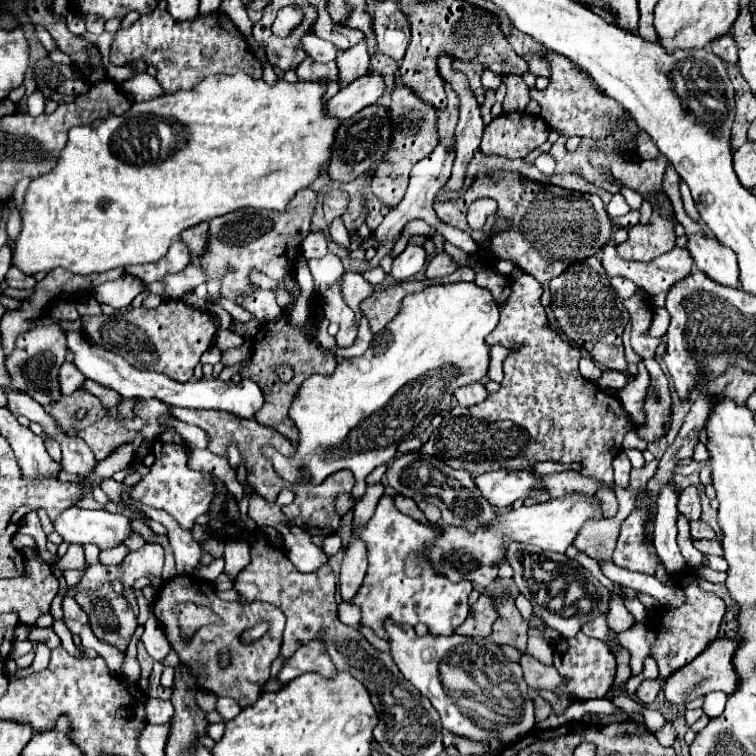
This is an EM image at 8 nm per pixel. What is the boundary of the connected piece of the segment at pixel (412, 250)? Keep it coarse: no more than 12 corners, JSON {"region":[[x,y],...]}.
{"region":[[408,245],[392,263],[390,277],[404,281],[426,269],[422,245]]}

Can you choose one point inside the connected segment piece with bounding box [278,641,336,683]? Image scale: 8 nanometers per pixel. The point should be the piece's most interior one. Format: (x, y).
(313, 658)

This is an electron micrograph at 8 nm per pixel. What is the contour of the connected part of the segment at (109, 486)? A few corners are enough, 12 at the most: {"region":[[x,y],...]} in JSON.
{"region":[[104,479],[100,487],[116,505],[124,505],[120,499],[122,485],[114,479]]}

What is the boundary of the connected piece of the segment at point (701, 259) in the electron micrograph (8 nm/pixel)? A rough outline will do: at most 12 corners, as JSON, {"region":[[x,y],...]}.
{"region":[[704,233],[686,249],[712,281],[740,287],[736,255]]}

